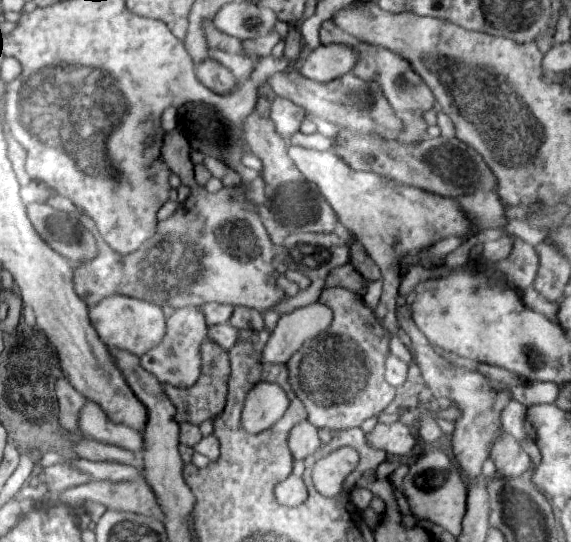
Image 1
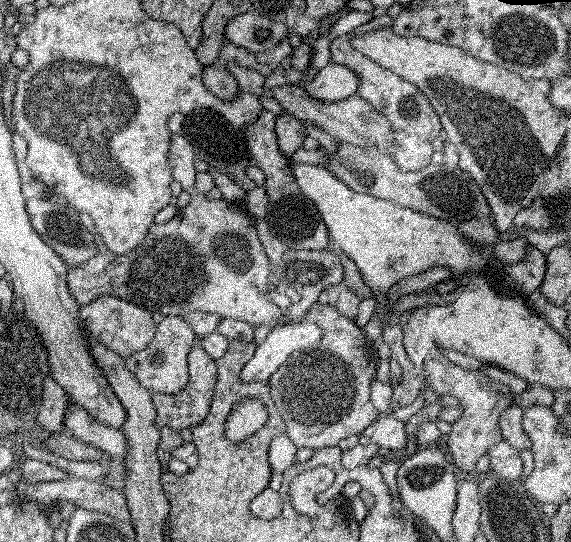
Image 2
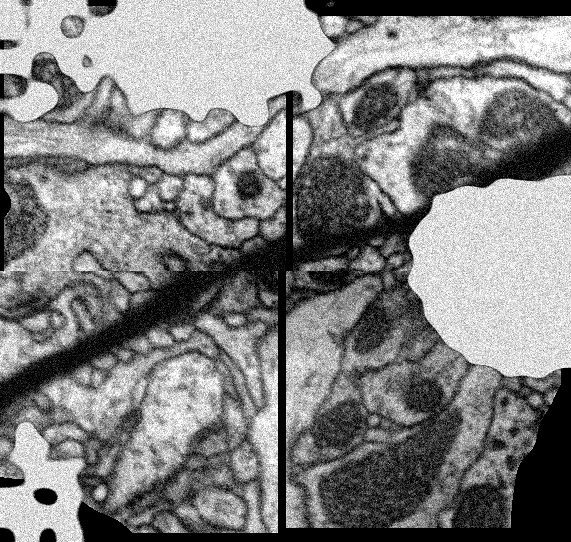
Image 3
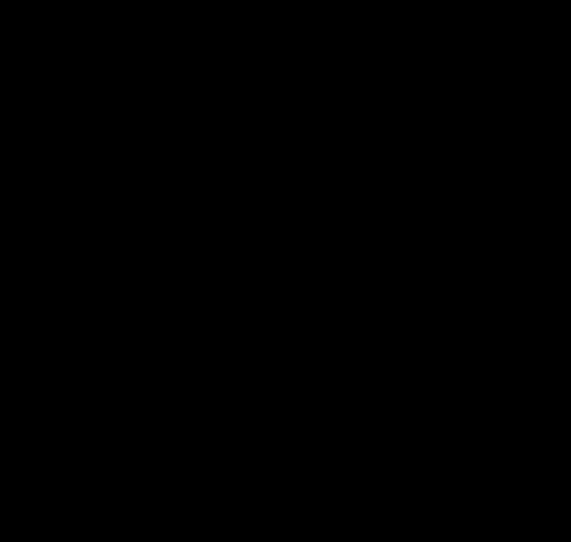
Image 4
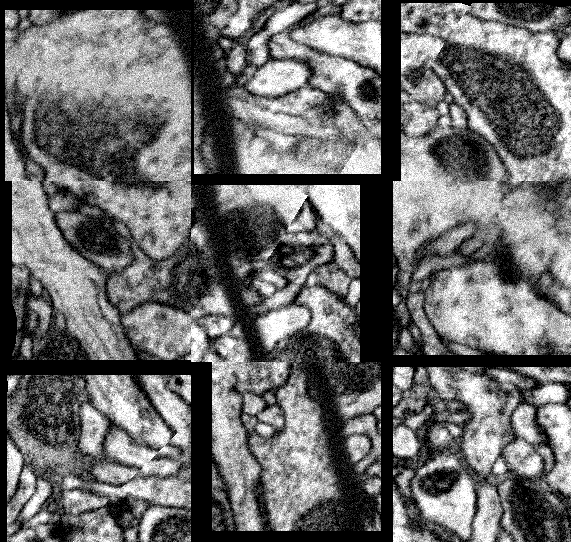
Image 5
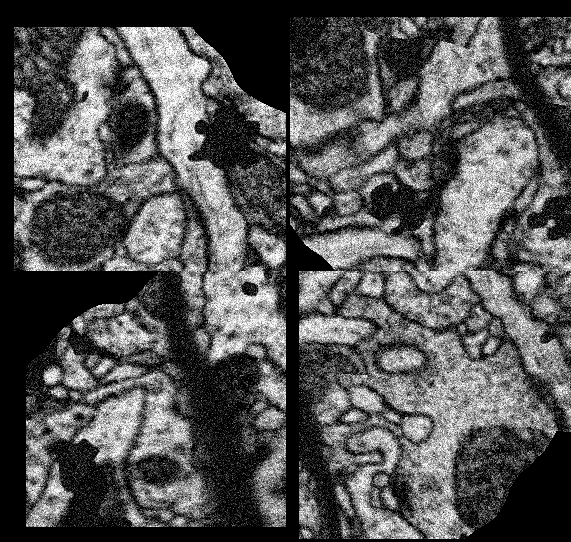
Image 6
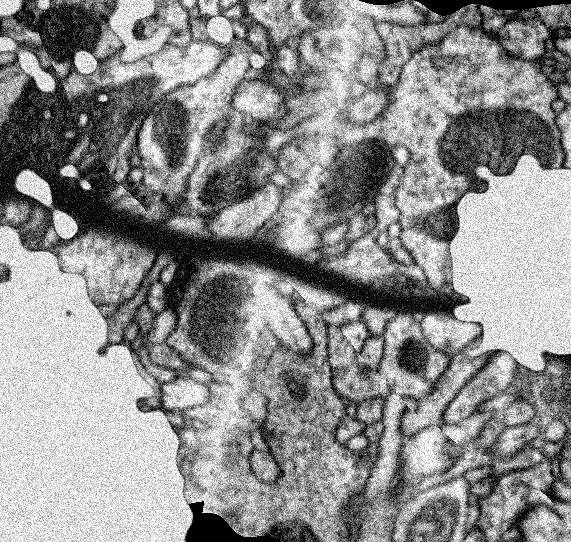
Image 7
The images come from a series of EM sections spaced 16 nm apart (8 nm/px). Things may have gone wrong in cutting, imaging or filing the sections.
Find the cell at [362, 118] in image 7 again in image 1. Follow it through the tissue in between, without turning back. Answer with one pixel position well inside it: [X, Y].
[219, 80]

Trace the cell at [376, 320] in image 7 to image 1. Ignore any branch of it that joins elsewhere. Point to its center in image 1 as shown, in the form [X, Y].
[216, 314]

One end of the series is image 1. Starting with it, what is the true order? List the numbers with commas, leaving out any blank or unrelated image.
1, 5, 2, 6, 3, 7

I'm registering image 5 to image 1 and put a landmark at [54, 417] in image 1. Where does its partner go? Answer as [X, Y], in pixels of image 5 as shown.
[75, 441]

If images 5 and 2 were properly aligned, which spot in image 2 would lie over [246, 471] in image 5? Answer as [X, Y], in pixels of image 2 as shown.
[154, 507]

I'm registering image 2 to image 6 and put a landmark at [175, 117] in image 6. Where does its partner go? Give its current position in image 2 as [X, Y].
[32, 252]

